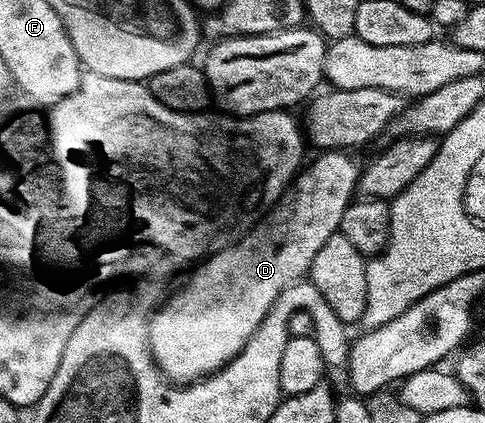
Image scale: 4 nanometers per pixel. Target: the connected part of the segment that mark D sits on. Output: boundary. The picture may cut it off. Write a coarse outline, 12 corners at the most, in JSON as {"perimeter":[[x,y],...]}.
{"perimeter":[[324,150],[148,323],[181,386],[231,363],[340,232],[362,164]]}

